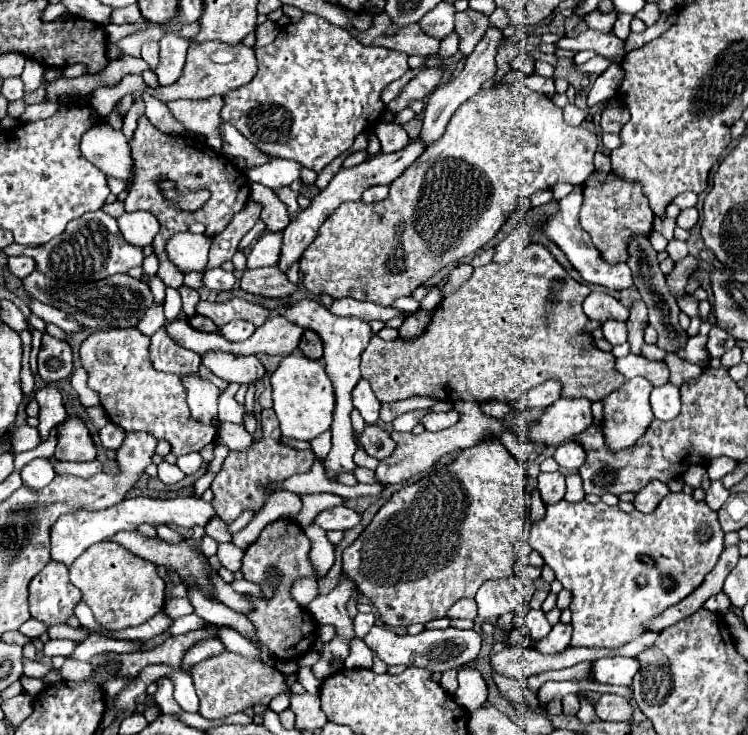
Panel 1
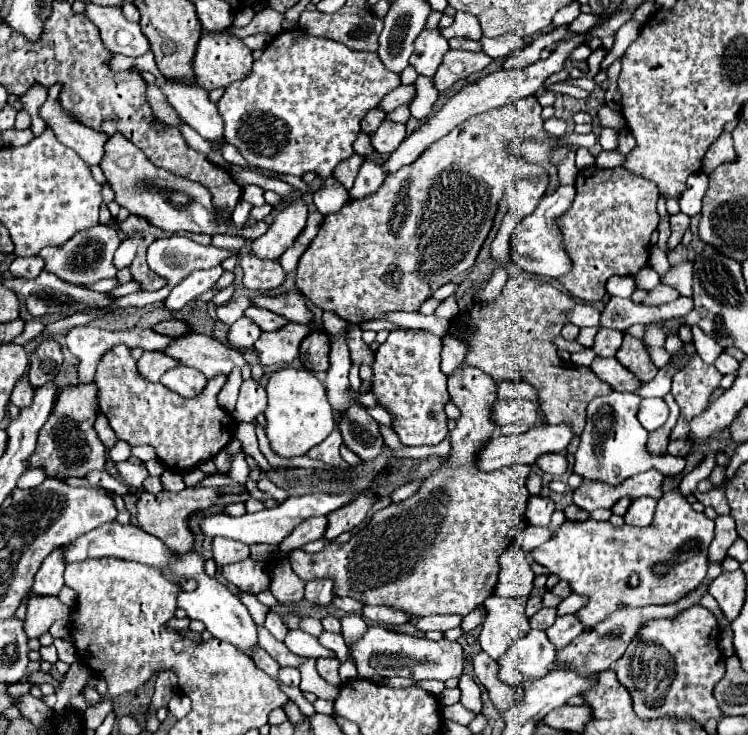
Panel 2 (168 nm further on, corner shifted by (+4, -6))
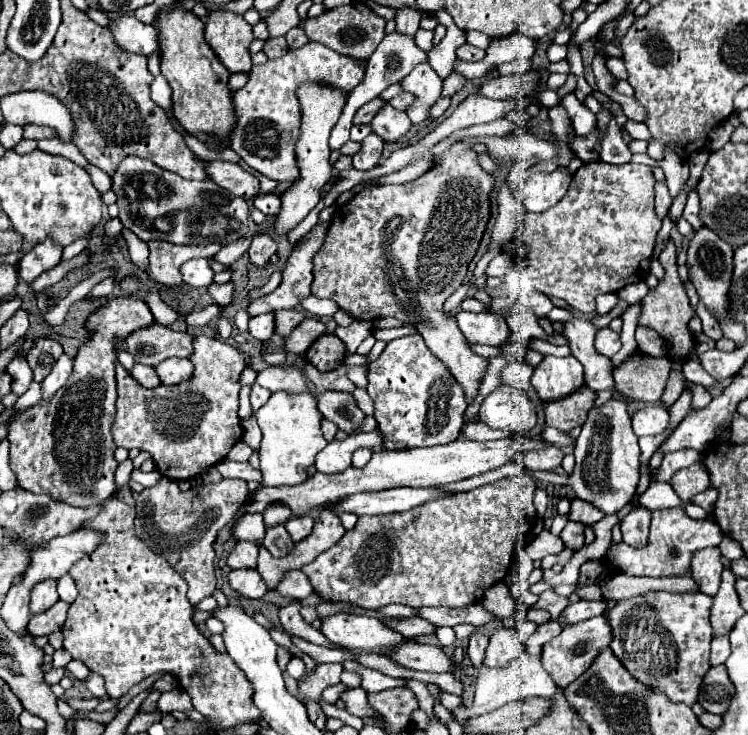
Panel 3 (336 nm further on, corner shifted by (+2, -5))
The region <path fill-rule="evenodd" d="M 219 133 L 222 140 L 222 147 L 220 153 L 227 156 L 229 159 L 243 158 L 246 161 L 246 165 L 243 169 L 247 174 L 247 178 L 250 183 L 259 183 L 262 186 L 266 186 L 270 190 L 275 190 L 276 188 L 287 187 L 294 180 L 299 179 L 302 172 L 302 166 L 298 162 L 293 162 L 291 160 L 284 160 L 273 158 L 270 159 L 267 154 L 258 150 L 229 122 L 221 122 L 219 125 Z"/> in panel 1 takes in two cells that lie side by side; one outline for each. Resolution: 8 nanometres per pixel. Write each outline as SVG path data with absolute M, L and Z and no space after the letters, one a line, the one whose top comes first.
M221 122L219 133L222 140L220 153L229 159L243 158L246 165L243 171L249 170L252 166L261 166L269 162L270 157L258 150L229 122Z
M273 158L261 166L252 166L246 170L250 183L259 183L270 190L287 187L299 179L302 166L298 162Z

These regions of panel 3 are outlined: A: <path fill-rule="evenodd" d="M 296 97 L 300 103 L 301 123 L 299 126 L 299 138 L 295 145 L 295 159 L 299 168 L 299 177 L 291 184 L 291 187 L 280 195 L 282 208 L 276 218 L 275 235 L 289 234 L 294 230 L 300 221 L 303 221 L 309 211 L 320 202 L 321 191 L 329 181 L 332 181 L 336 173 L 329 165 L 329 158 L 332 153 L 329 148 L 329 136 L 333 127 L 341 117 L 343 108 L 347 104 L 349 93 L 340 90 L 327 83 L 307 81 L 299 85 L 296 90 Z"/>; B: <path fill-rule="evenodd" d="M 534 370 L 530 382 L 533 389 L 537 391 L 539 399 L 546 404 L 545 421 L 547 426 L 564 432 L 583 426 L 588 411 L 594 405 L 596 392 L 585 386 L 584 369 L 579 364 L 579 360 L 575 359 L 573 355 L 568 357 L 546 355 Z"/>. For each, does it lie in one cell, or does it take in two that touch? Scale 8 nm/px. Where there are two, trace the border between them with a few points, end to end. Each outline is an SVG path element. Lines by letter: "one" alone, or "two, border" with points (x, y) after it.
A: one
B: two, border (584, 386), (571, 394), (549, 401), (546, 404)

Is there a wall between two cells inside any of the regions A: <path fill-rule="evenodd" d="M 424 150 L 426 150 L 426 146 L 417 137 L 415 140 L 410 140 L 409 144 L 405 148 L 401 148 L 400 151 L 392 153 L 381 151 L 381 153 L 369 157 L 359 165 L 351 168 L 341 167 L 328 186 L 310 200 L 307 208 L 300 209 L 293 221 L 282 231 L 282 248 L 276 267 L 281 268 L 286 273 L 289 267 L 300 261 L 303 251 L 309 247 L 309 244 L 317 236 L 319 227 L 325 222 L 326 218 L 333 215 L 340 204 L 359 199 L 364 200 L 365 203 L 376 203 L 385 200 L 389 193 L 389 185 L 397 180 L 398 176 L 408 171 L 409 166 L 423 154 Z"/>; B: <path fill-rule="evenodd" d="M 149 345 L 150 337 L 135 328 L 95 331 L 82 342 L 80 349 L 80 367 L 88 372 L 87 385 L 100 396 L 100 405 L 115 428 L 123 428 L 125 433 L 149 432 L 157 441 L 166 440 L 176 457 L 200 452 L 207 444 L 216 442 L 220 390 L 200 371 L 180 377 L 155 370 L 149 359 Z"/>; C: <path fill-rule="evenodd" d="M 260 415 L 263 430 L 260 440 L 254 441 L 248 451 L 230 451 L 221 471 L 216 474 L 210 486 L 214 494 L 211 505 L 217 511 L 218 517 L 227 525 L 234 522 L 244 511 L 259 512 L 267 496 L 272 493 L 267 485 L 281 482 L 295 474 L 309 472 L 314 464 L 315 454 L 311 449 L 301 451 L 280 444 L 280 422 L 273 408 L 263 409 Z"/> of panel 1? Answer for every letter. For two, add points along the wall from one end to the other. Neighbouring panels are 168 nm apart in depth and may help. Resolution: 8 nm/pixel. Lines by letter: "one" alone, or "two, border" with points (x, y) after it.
A: two, border (388, 185), (377, 184), (368, 187), (361, 194), (362, 198)
B: two, border (180, 377), (190, 414), (203, 423), (216, 423)
C: one

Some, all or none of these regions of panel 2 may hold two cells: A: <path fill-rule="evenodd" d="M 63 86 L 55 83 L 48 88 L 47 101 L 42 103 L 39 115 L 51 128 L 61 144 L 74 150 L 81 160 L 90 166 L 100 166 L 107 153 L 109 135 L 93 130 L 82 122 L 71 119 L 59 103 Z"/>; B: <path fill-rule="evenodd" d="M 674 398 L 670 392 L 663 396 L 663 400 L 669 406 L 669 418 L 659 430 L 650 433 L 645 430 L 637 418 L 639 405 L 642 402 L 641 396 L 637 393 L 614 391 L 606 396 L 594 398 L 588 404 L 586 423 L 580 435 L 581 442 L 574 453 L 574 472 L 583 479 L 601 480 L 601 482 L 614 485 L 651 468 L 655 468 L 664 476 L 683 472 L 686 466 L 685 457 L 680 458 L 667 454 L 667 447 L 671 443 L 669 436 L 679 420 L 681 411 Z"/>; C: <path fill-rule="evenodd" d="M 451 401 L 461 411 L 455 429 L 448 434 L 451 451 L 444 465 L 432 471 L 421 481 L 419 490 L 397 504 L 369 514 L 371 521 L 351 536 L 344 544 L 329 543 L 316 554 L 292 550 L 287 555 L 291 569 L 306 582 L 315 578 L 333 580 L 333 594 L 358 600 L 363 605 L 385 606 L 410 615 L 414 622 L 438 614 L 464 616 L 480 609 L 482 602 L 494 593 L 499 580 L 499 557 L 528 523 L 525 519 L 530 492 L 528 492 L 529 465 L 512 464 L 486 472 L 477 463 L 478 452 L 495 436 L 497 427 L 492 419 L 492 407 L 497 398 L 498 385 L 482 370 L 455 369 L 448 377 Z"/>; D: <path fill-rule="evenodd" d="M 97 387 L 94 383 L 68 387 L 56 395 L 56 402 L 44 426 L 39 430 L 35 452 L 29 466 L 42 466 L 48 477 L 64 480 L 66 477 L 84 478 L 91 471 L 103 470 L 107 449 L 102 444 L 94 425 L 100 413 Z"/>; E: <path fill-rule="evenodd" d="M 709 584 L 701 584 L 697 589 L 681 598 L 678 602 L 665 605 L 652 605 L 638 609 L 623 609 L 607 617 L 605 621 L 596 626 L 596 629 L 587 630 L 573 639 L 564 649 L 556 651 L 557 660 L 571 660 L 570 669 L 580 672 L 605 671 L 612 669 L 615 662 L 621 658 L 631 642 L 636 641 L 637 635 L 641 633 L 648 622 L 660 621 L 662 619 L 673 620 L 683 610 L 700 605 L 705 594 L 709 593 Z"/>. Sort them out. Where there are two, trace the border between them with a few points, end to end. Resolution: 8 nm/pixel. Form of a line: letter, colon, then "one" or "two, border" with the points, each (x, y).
A: one
B: two, border (649, 433), (644, 444), (646, 449), (653, 455), (667, 454)
C: one
D: one
E: one

